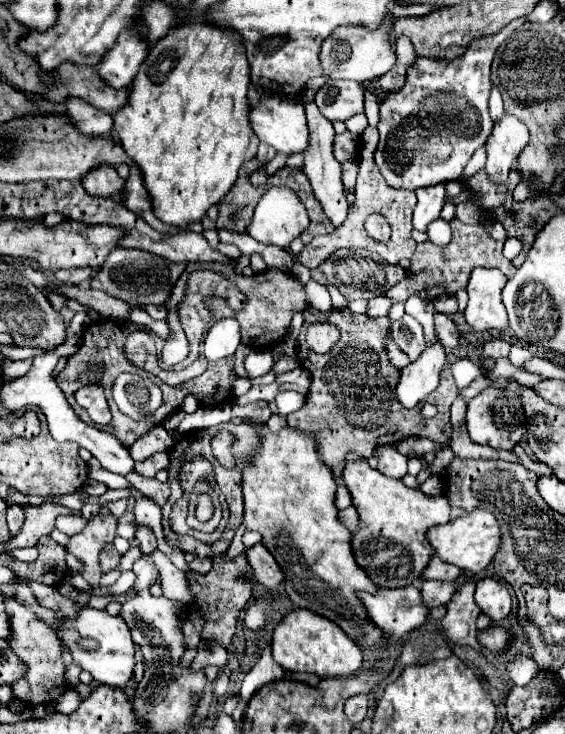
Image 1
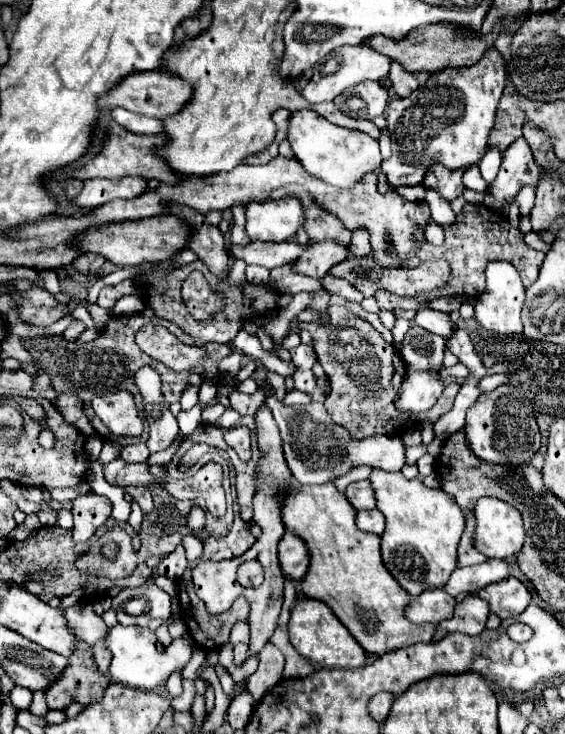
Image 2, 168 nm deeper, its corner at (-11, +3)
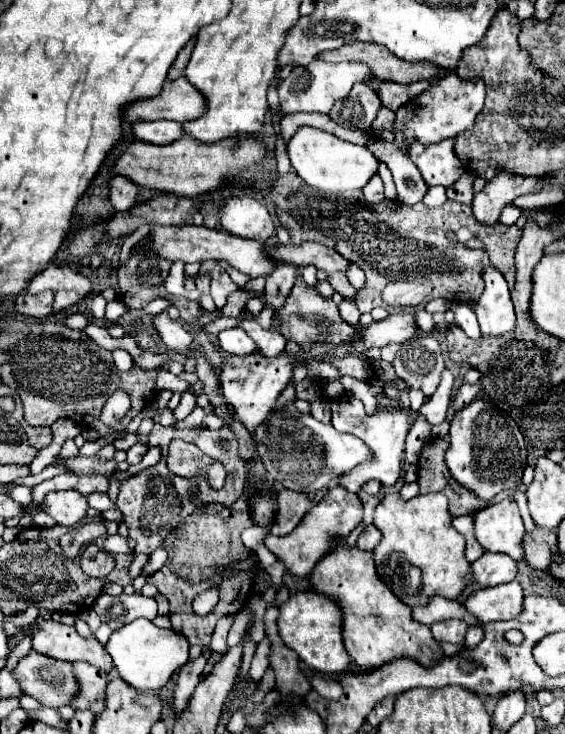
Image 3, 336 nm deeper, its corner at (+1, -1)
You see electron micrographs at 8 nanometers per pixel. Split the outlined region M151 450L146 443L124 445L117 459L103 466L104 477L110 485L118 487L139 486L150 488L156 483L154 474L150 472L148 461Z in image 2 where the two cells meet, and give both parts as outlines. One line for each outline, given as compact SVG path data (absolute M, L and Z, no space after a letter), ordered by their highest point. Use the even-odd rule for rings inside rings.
M134 443L134 445L124 445L120 450L120 460L131 464L141 464L148 461L151 450L146 443Z
M120 456L110 464L103 466L104 477L110 485L118 487L139 486L150 488L156 483L154 474L147 463L131 464L120 460Z

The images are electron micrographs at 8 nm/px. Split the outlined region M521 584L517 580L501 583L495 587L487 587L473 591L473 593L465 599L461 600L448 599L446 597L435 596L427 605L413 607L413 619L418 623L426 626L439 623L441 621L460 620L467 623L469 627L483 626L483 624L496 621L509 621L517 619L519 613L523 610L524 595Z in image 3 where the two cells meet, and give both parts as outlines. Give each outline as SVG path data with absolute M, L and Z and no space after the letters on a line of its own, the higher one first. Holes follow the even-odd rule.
M512 580L478 589L463 601L463 605L483 624L517 619L525 597L520 585L517 580Z
M435 596L427 605L413 607L412 615L418 623L423 623L426 626L449 620L464 621L469 627L483 626L483 623L475 615L471 615L466 610L461 600L446 597Z

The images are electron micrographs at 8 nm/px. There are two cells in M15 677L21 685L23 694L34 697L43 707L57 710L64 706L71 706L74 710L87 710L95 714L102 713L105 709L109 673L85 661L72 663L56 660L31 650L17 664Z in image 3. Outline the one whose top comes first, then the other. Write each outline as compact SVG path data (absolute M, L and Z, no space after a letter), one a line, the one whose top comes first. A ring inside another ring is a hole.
M33 650L17 664L15 677L23 694L55 710L71 706L80 691L72 662L52 659Z
M85 661L73 663L73 676L76 677L80 691L72 700L74 710L87 710L99 714L105 709L105 698L109 673L89 665Z

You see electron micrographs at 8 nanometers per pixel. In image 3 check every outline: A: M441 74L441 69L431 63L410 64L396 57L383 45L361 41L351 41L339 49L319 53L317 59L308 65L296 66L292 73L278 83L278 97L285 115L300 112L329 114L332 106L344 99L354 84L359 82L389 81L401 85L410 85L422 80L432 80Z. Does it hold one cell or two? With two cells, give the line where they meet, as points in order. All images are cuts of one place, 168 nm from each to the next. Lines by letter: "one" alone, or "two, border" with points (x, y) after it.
A: two, border (317, 59), (326, 61), (355, 60), (362, 62), (370, 70), (374, 80)

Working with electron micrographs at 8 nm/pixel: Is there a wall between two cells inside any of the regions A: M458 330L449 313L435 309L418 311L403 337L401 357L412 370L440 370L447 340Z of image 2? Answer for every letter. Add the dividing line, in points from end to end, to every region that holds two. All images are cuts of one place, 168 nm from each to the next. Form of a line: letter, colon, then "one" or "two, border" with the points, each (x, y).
A: two, border (412, 323), (418, 327), (426, 328), (430, 332), (439, 334), (446, 340)

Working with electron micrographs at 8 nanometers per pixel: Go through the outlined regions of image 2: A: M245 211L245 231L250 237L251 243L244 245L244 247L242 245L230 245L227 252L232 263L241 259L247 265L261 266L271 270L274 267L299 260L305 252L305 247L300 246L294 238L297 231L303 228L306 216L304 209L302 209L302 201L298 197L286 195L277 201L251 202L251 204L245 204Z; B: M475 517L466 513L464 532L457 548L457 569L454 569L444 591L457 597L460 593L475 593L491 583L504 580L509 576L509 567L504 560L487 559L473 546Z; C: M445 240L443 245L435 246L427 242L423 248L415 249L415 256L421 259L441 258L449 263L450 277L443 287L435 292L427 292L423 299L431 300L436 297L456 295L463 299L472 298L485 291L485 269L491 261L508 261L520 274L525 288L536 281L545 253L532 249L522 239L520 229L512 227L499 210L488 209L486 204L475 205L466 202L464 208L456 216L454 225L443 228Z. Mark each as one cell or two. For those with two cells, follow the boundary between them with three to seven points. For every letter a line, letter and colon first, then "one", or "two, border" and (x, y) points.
A: two, border (293, 239), (281, 242), (251, 241)
B: two, border (487, 560), (478, 564), (457, 567)
C: one

